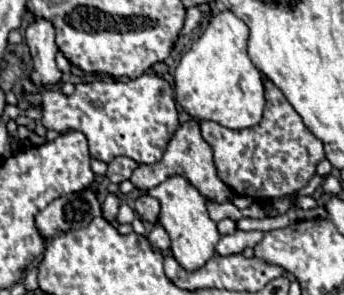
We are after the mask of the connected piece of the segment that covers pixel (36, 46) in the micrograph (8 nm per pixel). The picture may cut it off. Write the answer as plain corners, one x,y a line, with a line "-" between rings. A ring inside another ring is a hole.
35,18
25,30
25,40
31,50
35,64
35,74
31,76
35,84
55,84
61,80
61,70
55,64
57,44
55,26
47,18

